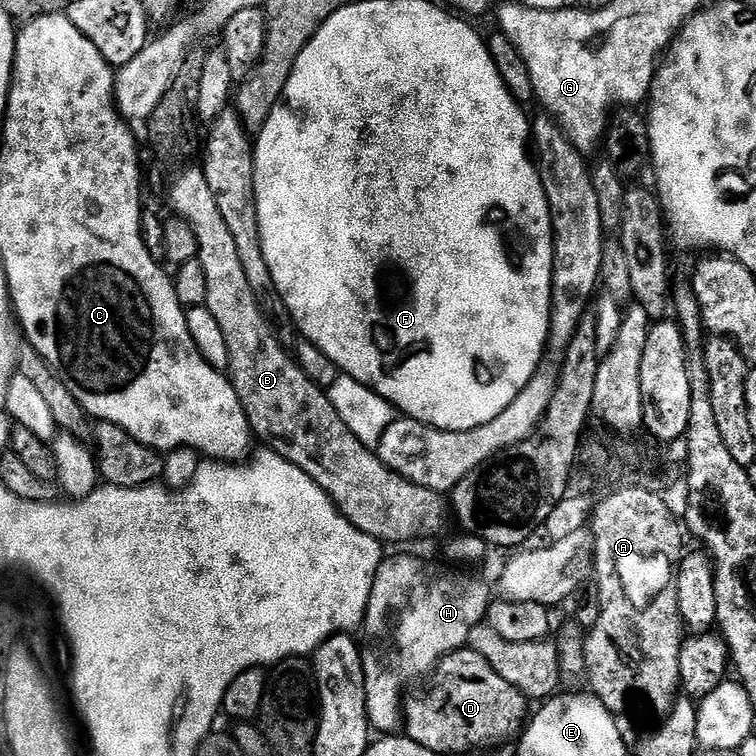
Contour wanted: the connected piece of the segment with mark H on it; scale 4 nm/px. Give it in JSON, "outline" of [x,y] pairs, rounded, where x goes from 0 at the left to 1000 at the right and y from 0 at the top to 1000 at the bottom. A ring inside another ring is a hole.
{"outline":[[[519,735],[515,741],[512,737],[503,742],[503,753],[497,757],[489,786],[487,810],[479,827],[481,917],[487,925],[487,951],[496,967],[499,963],[499,970],[519,971],[530,962],[534,905],[545,905],[561,893],[562,898],[587,869],[618,853],[619,840],[627,828],[642,824],[648,798],[644,775],[632,763],[623,762],[619,758],[623,755],[598,751],[586,751],[582,746],[570,746],[569,742],[554,741],[550,735]]]}

